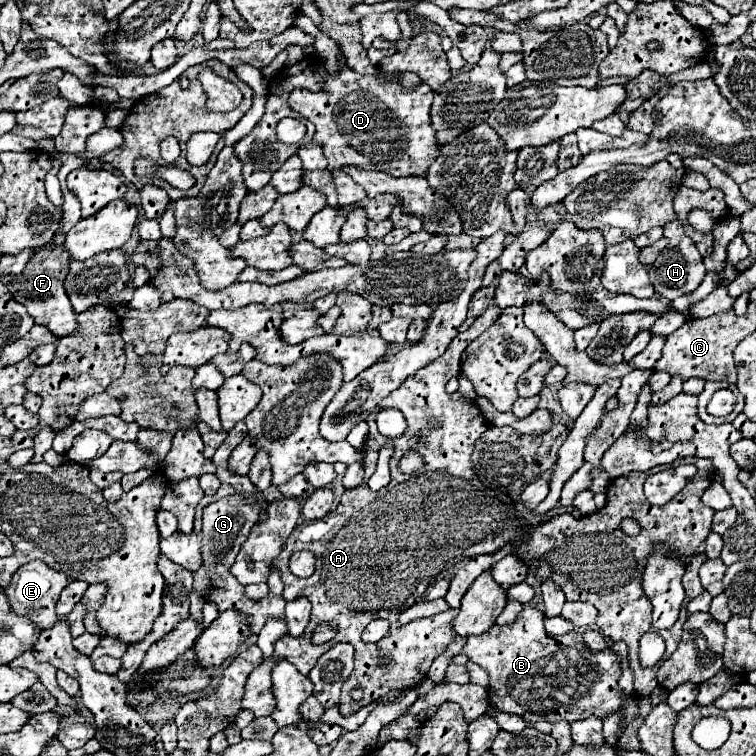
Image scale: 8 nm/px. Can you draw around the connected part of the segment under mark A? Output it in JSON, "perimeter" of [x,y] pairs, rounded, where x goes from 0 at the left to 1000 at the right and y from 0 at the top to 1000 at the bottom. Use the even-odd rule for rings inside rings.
{"perimeter":[[[649,398],[642,414],[631,419],[615,440],[604,440],[586,472],[575,475],[560,491],[541,499],[528,515],[522,515],[493,541],[493,546],[485,552],[488,578],[483,581],[485,594],[480,604],[480,639],[467,647],[456,647],[446,673],[433,679],[427,687],[401,689],[398,694],[393,694],[377,716],[372,731],[361,739],[361,750],[372,758],[372,766],[377,771],[377,795],[406,790],[414,800],[414,829],[403,832],[401,845],[390,845],[381,839],[370,845],[364,853],[364,872],[380,872],[401,893],[406,893],[419,872],[443,851],[464,851],[470,856],[470,885],[462,893],[459,903],[475,903],[480,911],[480,925],[470,927],[464,922],[464,909],[454,906],[448,930],[448,940],[454,946],[475,940],[480,933],[501,925],[517,911],[549,909],[552,901],[562,898],[573,872],[583,866],[602,843],[597,821],[606,813],[607,806],[594,804],[537,827],[528,827],[528,813],[557,790],[557,782],[562,782],[570,766],[575,766],[586,753],[594,753],[620,737],[655,731],[668,721],[676,721],[681,726],[679,731],[689,742],[700,745],[705,739],[705,758],[713,769],[729,766],[747,782],[753,795],[776,795],[787,800],[787,806],[792,808],[790,827],[795,837],[808,848],[829,851],[832,882],[840,896],[843,919],[861,919],[861,914],[872,909],[866,896],[869,882],[896,858],[903,824],[911,813],[907,802],[930,782],[922,755],[935,737],[930,737],[930,731],[919,731],[940,705],[940,687],[946,679],[927,663],[927,652],[943,639],[946,631],[946,618],[938,607],[914,607],[914,612],[919,612],[922,618],[922,628],[917,634],[925,636],[911,639],[877,671],[861,671],[851,655],[851,639],[858,626],[835,623],[808,636],[803,647],[803,668],[787,681],[761,687],[753,676],[747,676],[705,697],[689,694],[692,684],[684,679],[684,668],[671,652],[644,647],[634,636],[623,612],[623,599],[628,581],[634,581],[634,575],[644,567],[644,557],[631,536],[626,536],[620,528],[591,522],[589,511],[597,499],[607,496],[607,472],[612,462],[642,435],[647,435],[660,417],[663,409],[655,398]],[[512,538],[528,541],[541,560],[538,570],[525,581],[501,575],[496,562],[499,546]],[[570,552],[578,552],[583,557],[578,567],[565,565],[565,554]],[[512,586],[520,586],[522,591],[522,599],[515,610],[517,639],[501,649],[491,649],[485,634],[499,618],[501,594]],[[538,591],[549,591],[557,597],[562,607],[562,618],[557,626],[533,628],[525,620],[525,610]],[[821,684],[845,689],[848,705],[843,710],[829,710],[819,700]],[[872,718],[888,726],[893,739],[917,734],[917,742],[909,747],[909,755],[903,761],[909,790],[903,796],[898,821],[882,833],[866,833],[861,829],[861,795],[848,776],[856,737]],[[401,726],[417,731],[419,739],[417,758],[406,766],[390,763],[380,750],[382,737],[390,729]],[[496,816],[512,819],[517,824],[517,832],[504,848],[480,851],[480,829],[485,829],[488,819]],[[425,824],[435,824],[438,829],[443,829],[446,840],[430,853],[414,853],[411,840]],[[858,835],[873,837],[880,845],[881,861],[869,882],[848,885],[843,872],[843,851],[845,843]],[[507,866],[517,872],[512,882],[501,882],[501,869]]]}

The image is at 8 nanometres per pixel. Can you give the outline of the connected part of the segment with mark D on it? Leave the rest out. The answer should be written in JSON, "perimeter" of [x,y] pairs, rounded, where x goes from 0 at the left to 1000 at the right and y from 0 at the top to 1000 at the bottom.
{"perimeter":[[[448,70],[448,94],[430,107],[422,123],[425,131],[393,134],[393,149],[417,165],[414,187],[425,192],[435,224],[475,218],[478,224],[509,226],[522,234],[562,231],[567,216],[575,213],[573,208],[581,205],[581,197],[575,197],[575,173],[567,163],[573,118],[560,107],[549,118],[536,118],[522,104],[528,99],[475,99],[459,86],[456,73]]]}

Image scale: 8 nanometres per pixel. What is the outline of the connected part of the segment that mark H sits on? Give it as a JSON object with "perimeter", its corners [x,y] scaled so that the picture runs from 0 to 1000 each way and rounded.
{"perimeter":[[[896,290],[882,295],[877,303],[880,303],[877,311],[885,316],[885,327],[866,345],[866,366],[861,366],[861,374],[864,374],[866,388],[872,393],[880,393],[880,396],[890,398],[893,393],[914,388],[927,377],[927,372],[933,366],[933,351],[930,351],[927,335],[919,329],[919,321],[914,319],[914,313],[906,311],[906,306],[903,306],[903,300],[898,298]]]}

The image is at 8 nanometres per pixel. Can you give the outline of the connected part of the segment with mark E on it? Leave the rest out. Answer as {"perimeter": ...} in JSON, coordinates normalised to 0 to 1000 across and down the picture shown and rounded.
{"perimeter":[[[38,742],[33,747],[28,747],[20,761],[15,763],[15,771],[4,779],[9,787],[9,795],[17,806],[17,811],[22,813],[38,813],[38,819],[54,829],[54,832],[67,832],[78,813],[73,811],[73,798],[78,792],[78,784],[83,782],[83,776],[91,771],[91,763],[86,763],[78,755],[70,755],[67,750],[62,750],[57,742]]]}

